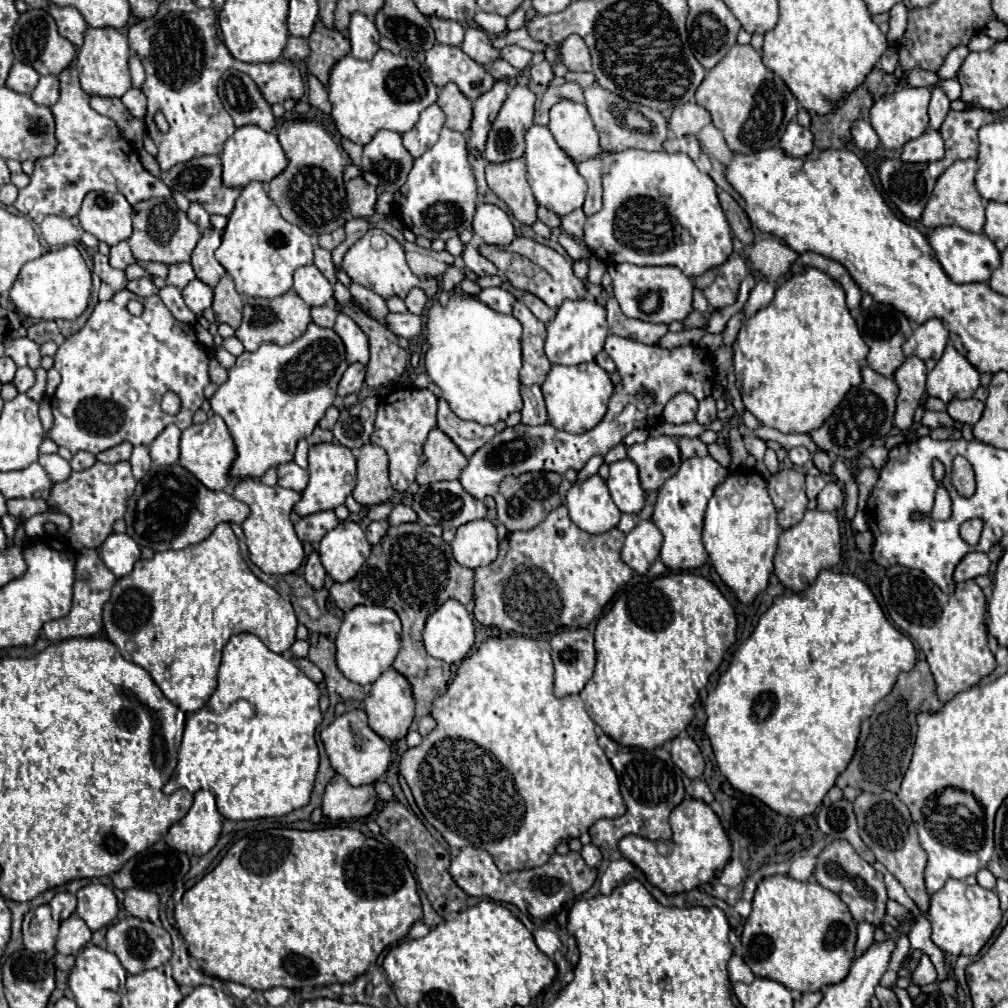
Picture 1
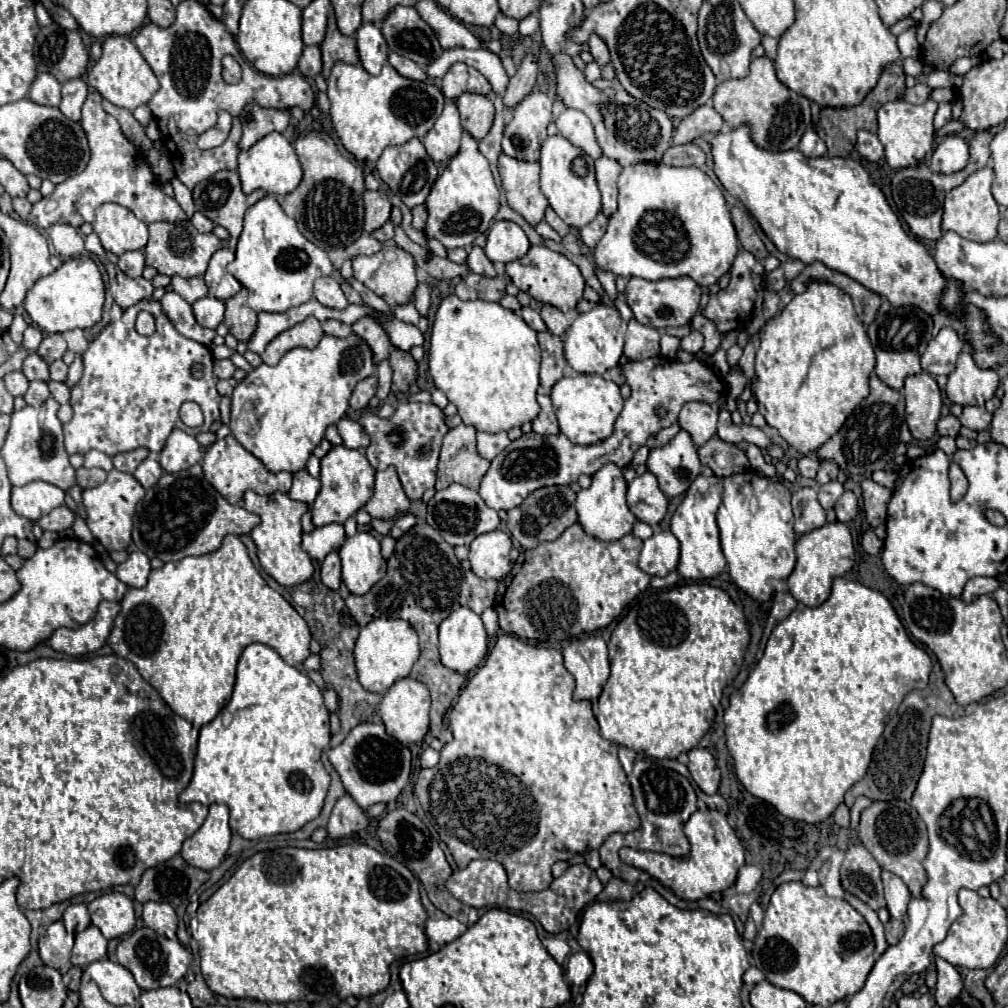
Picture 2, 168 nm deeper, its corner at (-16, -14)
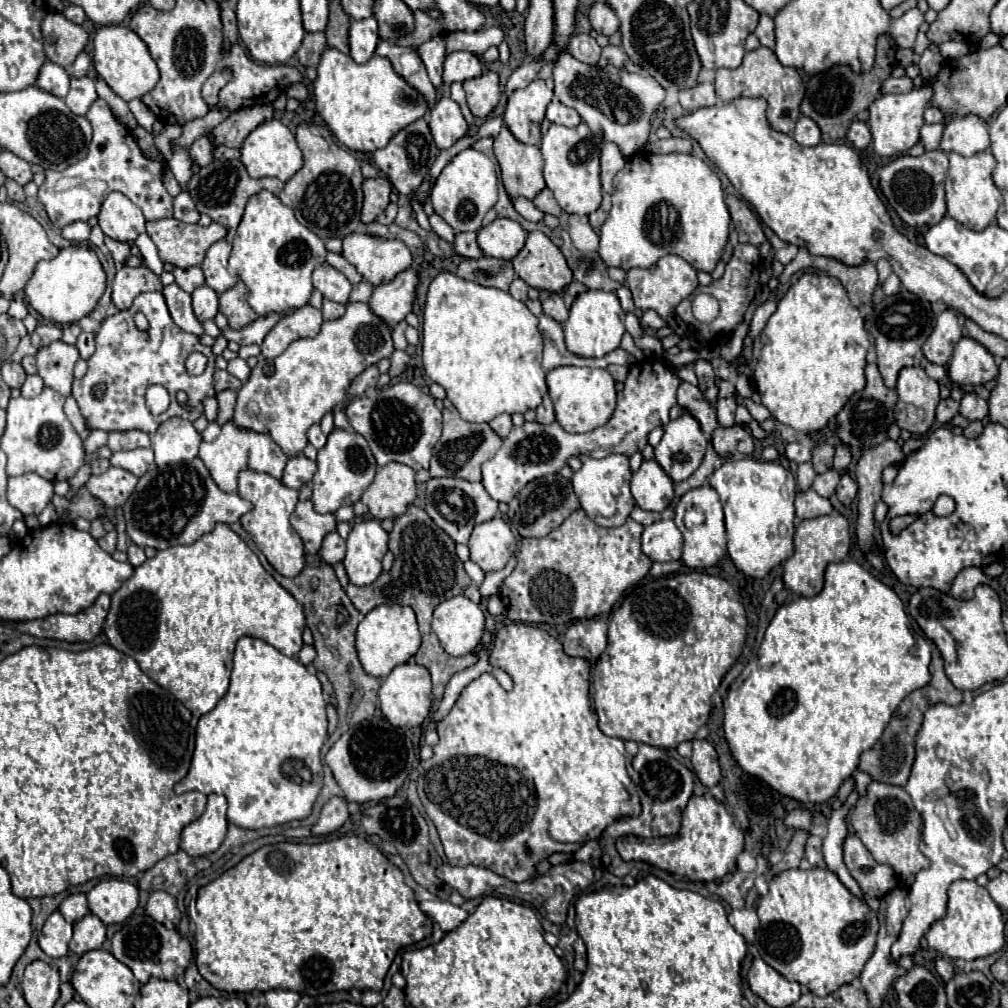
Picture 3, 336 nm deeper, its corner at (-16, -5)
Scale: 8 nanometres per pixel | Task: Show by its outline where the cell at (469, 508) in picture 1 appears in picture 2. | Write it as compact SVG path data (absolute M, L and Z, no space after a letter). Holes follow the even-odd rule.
M452 484L444 490L438 490L434 494L434 498L428 502L428 514L426 514L426 522L440 532L440 536L450 544L450 546L470 546L470 542L486 532L492 532L498 528L500 518L498 512L488 508L486 502L480 498L480 494L472 488L460 486L460 484Z

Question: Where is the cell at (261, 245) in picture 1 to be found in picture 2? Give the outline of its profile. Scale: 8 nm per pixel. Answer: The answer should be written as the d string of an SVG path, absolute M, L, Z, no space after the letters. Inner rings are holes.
M264 196L246 210L236 258L228 270L248 290L248 306L254 312L286 312L312 298L314 280L332 274L332 264L324 250L298 232L294 218L288 218L272 196Z

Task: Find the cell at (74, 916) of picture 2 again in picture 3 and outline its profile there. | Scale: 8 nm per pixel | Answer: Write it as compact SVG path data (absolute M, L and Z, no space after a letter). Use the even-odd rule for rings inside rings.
M76 893L76 895L68 895L62 903L60 903L60 909L58 909L64 919L68 923L76 923L80 921L84 915L90 913L88 909L88 903L86 903L86 895L84 893Z

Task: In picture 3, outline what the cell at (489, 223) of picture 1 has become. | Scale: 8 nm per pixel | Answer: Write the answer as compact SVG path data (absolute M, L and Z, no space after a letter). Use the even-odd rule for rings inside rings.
M498 217L488 227L482 227L478 231L478 245L488 257L512 259L524 247L526 235L528 233L520 227L520 223Z

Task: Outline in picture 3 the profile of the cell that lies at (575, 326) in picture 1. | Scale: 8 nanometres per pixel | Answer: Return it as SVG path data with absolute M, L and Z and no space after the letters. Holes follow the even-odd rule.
M592 289L580 293L576 297L574 305L570 307L568 321L562 323L568 351L572 351L578 357L598 359L598 357L604 357L606 353L618 349L620 339L624 335L622 319L624 319L624 311L620 307L616 293L612 293L612 291L592 291Z

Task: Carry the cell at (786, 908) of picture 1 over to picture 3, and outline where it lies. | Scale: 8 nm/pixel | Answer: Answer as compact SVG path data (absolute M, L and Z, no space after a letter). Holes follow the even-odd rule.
M828 869L782 871L770 881L770 891L768 895L760 897L756 911L760 919L760 929L756 931L756 947L760 957L782 977L808 987L814 995L820 997L826 997L840 989L842 985L852 983L856 977L860 977L862 967L872 955L872 949L876 945L878 935L876 915L870 913L868 905L856 899Z

